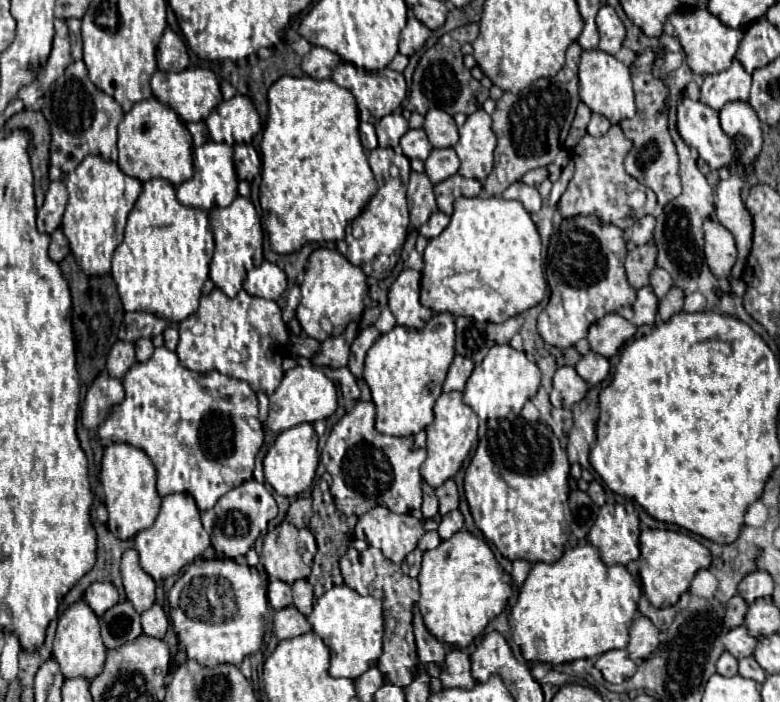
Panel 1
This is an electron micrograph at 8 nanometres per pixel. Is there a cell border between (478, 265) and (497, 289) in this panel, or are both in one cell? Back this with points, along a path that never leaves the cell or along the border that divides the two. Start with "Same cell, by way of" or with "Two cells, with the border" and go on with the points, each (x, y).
Same cell, by way of (486, 269)

